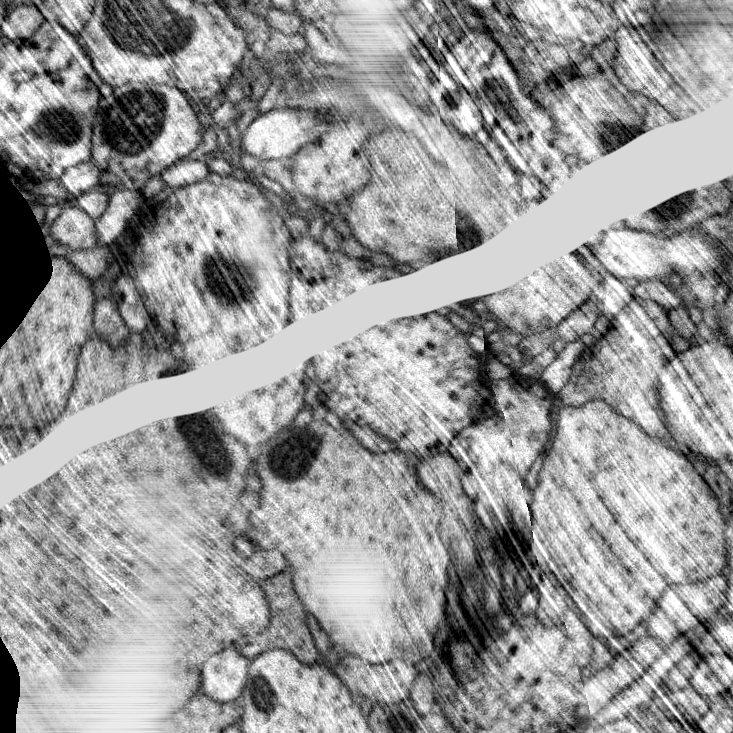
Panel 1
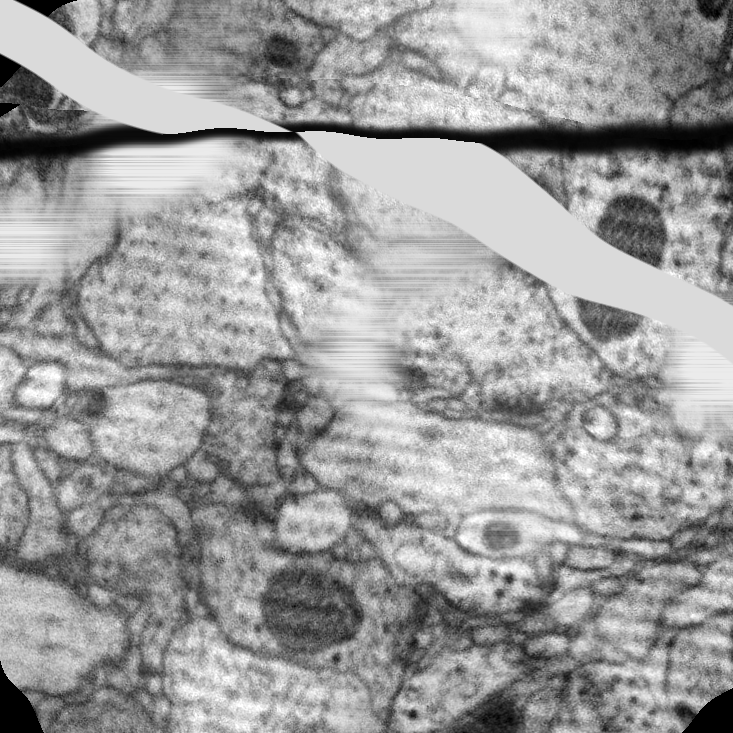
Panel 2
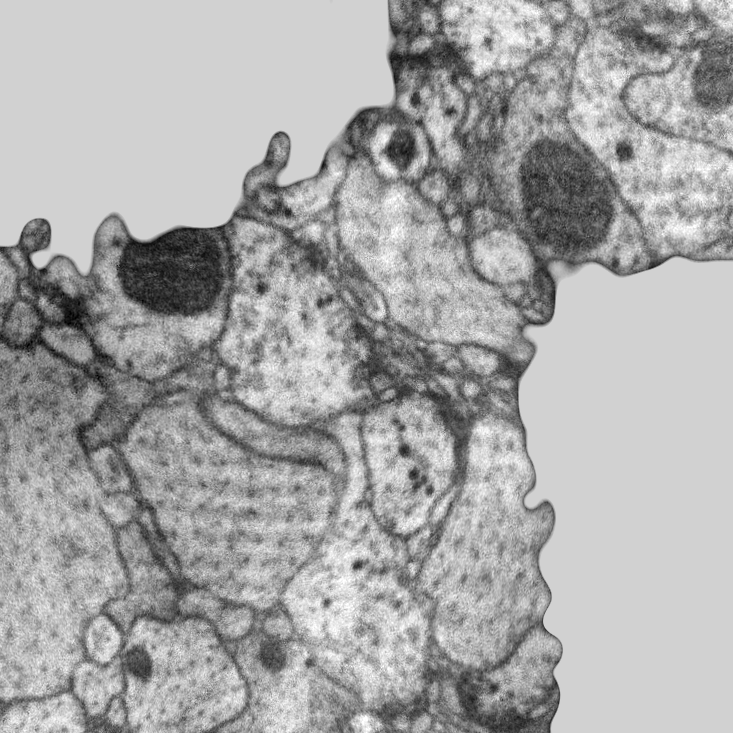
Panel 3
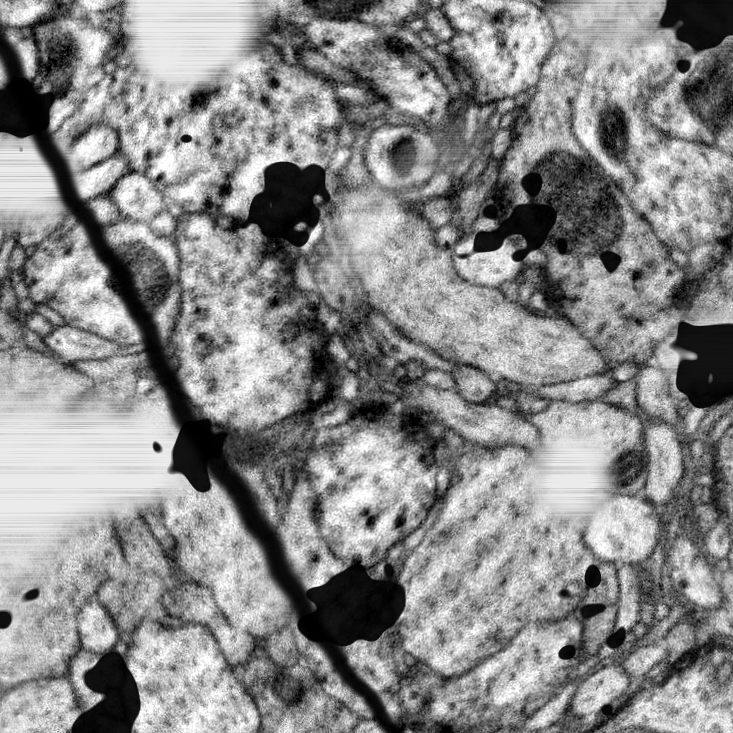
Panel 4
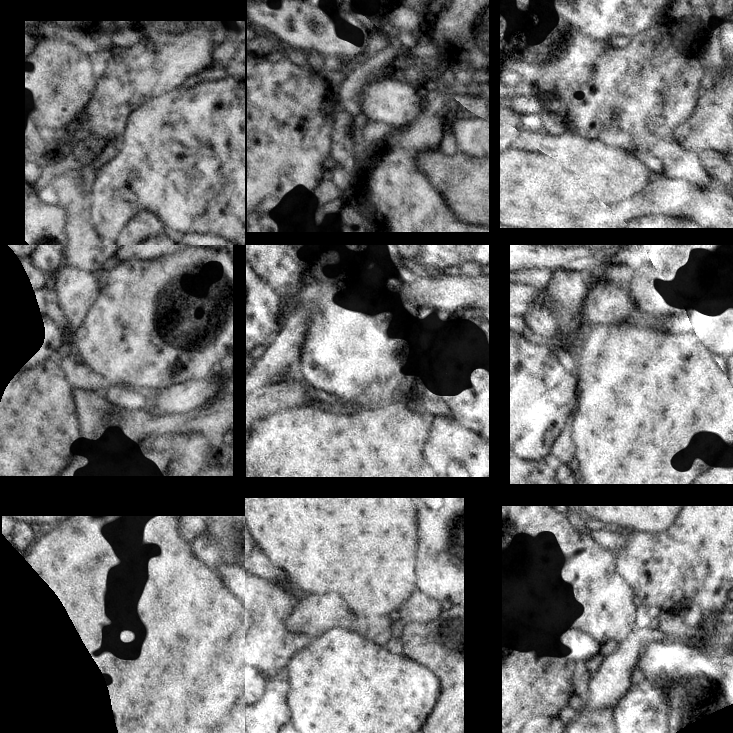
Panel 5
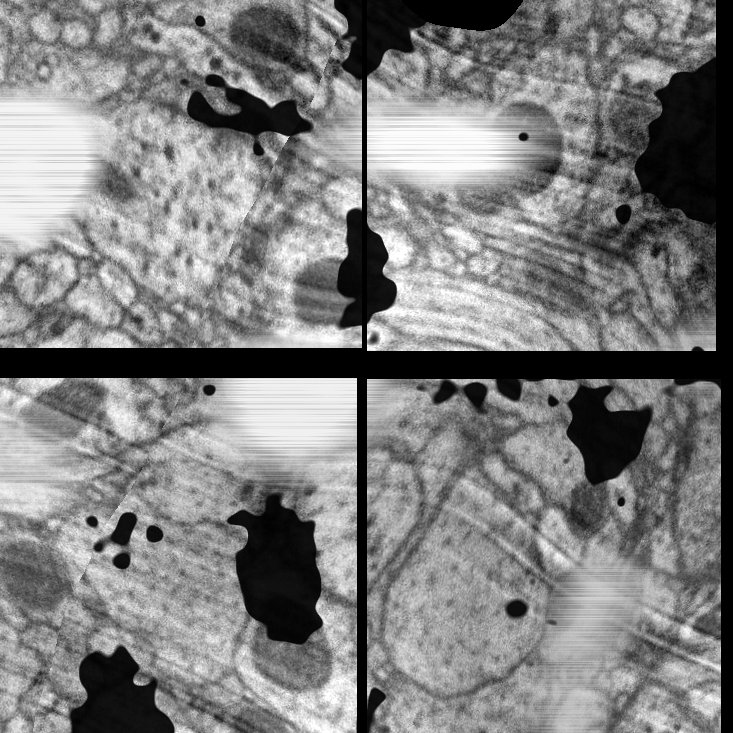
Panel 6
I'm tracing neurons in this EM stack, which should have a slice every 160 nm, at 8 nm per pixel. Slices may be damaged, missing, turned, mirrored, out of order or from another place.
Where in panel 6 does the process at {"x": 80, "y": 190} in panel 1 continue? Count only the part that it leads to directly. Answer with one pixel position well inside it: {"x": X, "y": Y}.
{"x": 157, "y": 196}

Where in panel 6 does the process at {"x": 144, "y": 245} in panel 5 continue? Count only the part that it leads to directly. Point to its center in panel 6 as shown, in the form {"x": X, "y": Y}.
{"x": 86, "y": 298}

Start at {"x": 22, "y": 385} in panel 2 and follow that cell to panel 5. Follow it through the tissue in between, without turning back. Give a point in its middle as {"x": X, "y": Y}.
{"x": 726, "y": 326}

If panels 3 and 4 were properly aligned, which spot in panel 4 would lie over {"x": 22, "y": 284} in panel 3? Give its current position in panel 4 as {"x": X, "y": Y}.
{"x": 7, "y": 292}

